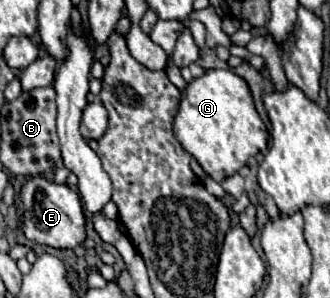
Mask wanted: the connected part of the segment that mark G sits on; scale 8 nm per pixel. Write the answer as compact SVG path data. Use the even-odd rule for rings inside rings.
M209 69L187 85L173 121L173 133L215 181L237 173L251 155L265 155L267 151L267 129L255 111L247 83L225 69Z

